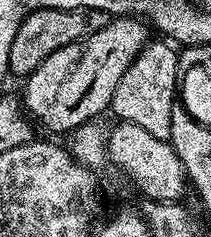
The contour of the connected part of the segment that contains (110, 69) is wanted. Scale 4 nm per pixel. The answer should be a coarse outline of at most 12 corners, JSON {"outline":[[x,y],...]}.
{"outline":[[113,17],[24,80],[28,118],[62,133],[112,108],[150,39]]}

